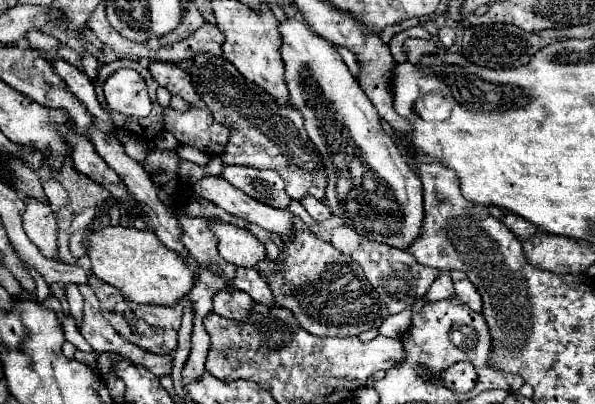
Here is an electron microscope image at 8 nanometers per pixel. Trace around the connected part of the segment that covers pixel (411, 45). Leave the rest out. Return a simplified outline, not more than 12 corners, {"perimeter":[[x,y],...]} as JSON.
{"perimeter":[[407,39],[403,51],[417,65],[423,55],[435,55],[435,41]]}

